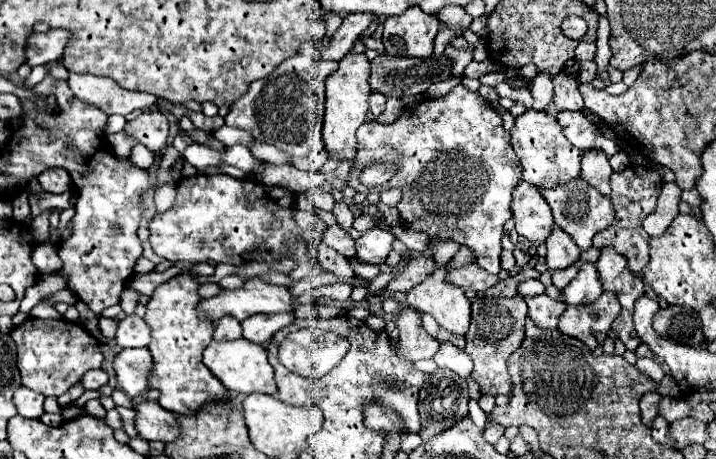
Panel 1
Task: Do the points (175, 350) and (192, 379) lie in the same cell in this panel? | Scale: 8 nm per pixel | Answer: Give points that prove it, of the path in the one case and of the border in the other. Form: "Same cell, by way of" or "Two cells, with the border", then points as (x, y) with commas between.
Same cell, by way of (177, 370)

